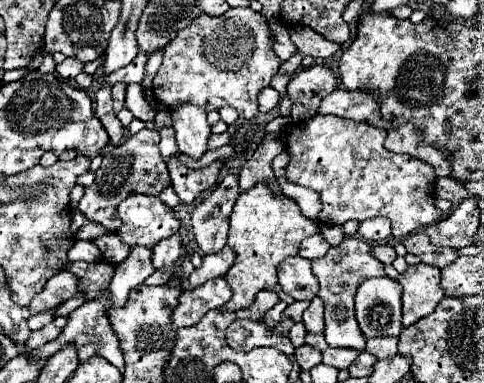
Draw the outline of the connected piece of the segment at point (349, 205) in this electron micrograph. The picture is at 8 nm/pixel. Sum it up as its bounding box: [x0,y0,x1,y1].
[281,115,443,237]

